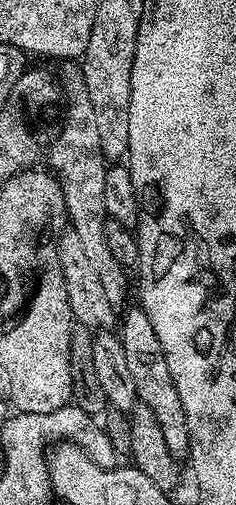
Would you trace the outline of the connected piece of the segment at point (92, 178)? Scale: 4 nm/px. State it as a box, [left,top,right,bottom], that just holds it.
[48,60,129,308]

